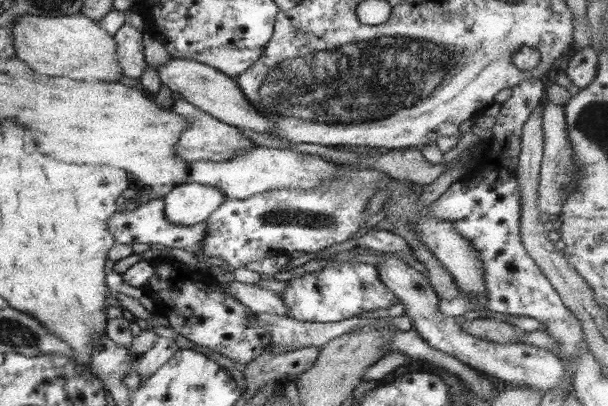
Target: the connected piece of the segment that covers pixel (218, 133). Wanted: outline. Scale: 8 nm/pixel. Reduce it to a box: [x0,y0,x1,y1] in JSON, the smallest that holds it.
[172,98,257,163]

